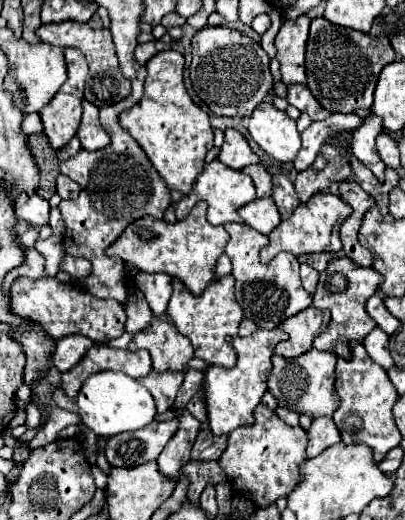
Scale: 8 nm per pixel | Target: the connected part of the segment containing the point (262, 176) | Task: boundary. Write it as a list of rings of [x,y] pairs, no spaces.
[[[263,164],[245,166],[243,172],[253,178],[253,184],[255,184],[255,190],[257,190],[257,198],[267,198],[267,196],[271,196],[273,184],[271,184],[271,176],[269,176],[269,172],[265,170]]]

